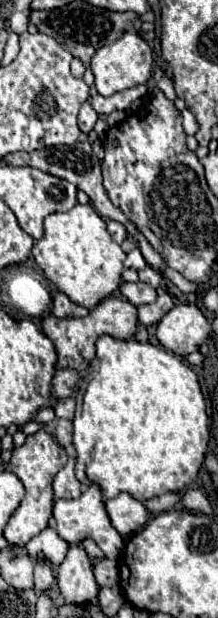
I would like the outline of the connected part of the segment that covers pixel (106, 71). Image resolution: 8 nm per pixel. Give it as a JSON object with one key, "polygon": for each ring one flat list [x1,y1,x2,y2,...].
{"polygon":[[124,33,118,41,100,47,94,53,94,57,90,61,90,69,96,77,96,81,94,81,96,91,102,97,110,97,118,91,126,91,130,87,144,85,150,79,150,75,152,75,152,49,136,33]]}

